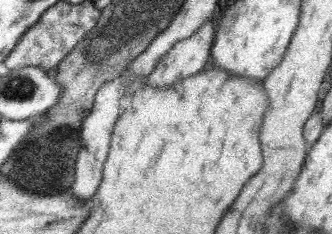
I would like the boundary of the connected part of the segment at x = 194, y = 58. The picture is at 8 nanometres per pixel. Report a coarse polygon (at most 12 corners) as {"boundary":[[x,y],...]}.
{"boundary":[[206,20],[192,36],[172,44],[146,77],[166,88],[210,63],[215,35]]}

